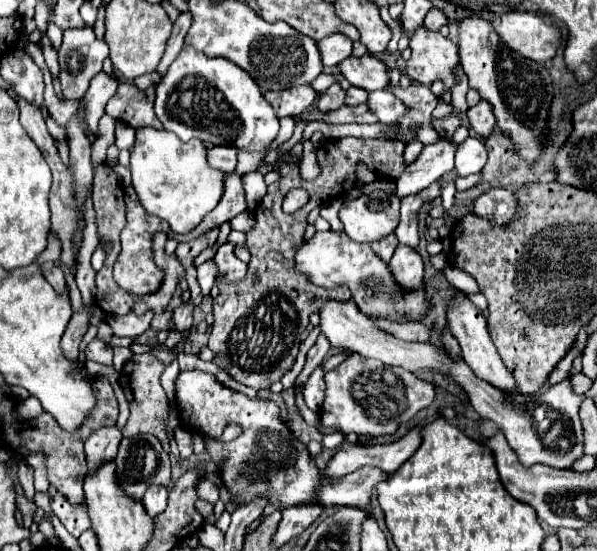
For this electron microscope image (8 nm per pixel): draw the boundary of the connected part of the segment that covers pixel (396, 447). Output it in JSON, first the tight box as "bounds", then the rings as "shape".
{"bounds":[320,427,422,479],"shape":[[[420,427],[410,429],[404,437],[392,441],[392,443],[380,443],[380,445],[363,446],[360,443],[344,443],[338,447],[326,469],[320,471],[320,475],[340,479],[358,467],[370,465],[378,467],[386,473],[394,473],[404,461],[408,461],[420,447],[422,443],[422,433]]]}

